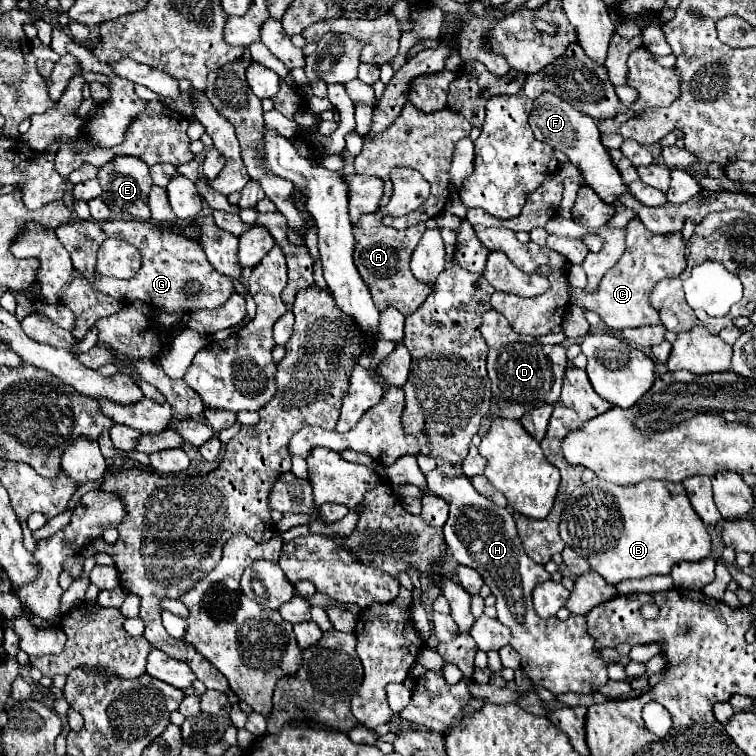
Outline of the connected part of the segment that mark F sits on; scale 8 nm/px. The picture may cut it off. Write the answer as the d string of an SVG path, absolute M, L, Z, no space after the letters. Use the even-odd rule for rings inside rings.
M544 92L534 100L534 108L530 112L530 126L534 136L540 142L568 156L568 160L584 174L584 180L588 182L588 186L596 194L600 194L600 198L604 198L608 204L616 204L616 196L620 196L626 190L626 184L620 178L620 172L612 166L608 150L600 142L598 126L590 116L580 114L576 108L572 108L568 102L564 102L556 94Z

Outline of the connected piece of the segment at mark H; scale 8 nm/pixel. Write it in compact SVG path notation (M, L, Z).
M440 470L426 474L428 490L444 498L450 506L450 516L444 524L444 538L450 554L458 564L476 568L496 596L498 620L512 630L510 646L522 656L522 670L536 686L552 694L590 694L608 682L606 666L618 658L610 648L594 652L594 638L588 634L586 618L571 614L566 622L556 616L547 620L538 618L530 602L530 588L538 584L538 576L550 576L542 564L536 564L524 552L516 522L506 508L496 506L490 498L478 494L464 474L450 476Z

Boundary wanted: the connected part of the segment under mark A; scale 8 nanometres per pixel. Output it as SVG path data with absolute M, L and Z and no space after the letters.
M382 212L374 214L364 214L360 222L354 226L354 238L356 238L356 248L354 248L354 264L366 282L366 286L372 292L372 300L380 312L384 312L388 306L400 310L404 316L412 314L418 310L418 306L426 300L426 296L432 292L432 286L424 286L422 282L416 282L410 272L410 258L414 248L418 246L422 234L424 234L424 224L416 224L404 230L388 228L380 224Z

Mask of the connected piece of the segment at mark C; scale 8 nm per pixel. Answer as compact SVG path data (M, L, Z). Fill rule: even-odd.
M632 218L626 226L626 250L616 262L616 266L612 266L604 274L598 292L584 300L584 292L580 288L570 288L572 304L582 306L586 310L594 310L614 330L660 324L656 310L652 310L652 304L648 302L648 294L652 292L652 286L656 286L656 282L684 272L686 268L684 250L686 246L682 242L682 232L652 234L650 230L644 228L640 218Z

